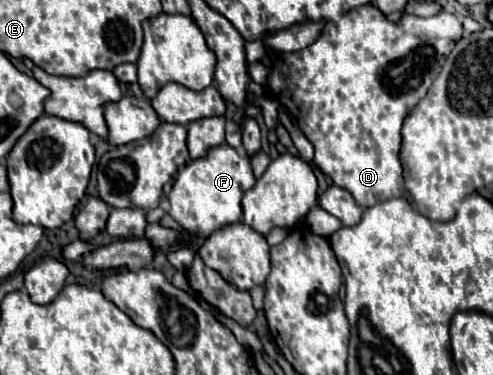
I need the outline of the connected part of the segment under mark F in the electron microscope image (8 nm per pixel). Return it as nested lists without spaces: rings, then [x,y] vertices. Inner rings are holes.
[[[221,143],[207,151],[207,157],[191,159],[177,173],[169,199],[169,215],[187,231],[209,235],[225,225],[237,223],[241,219],[241,199],[245,191],[255,185],[249,159],[237,149]]]

